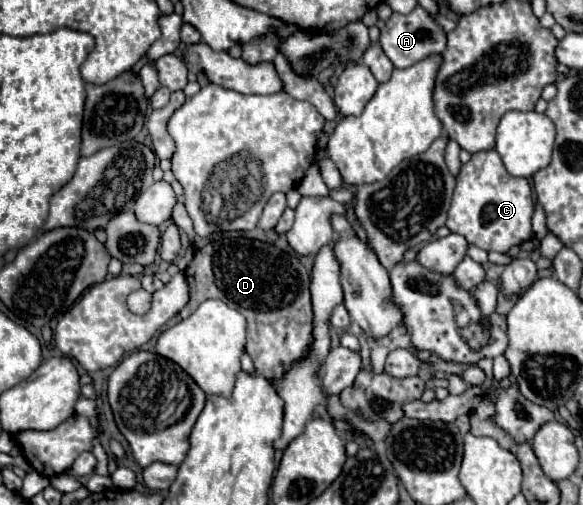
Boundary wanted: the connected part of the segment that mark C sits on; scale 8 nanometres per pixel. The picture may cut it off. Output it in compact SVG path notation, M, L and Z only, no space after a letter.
M493 149L473 153L471 159L461 165L447 219L447 229L451 233L463 235L471 245L477 245L485 251L505 253L509 247L521 245L533 237L531 215L533 191L529 181L509 175Z

